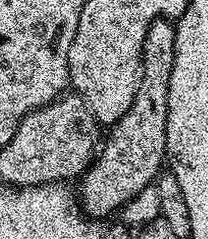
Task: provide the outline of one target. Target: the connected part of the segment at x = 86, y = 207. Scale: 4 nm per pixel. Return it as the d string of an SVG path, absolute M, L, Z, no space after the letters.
M158 18L149 24L145 44L141 44L143 65L139 71L139 87L129 112L110 127L97 157L87 167L77 186L77 201L83 213L94 220L110 219L122 211L143 189L159 177L167 156L167 113L169 112L169 76L175 55L175 22Z

